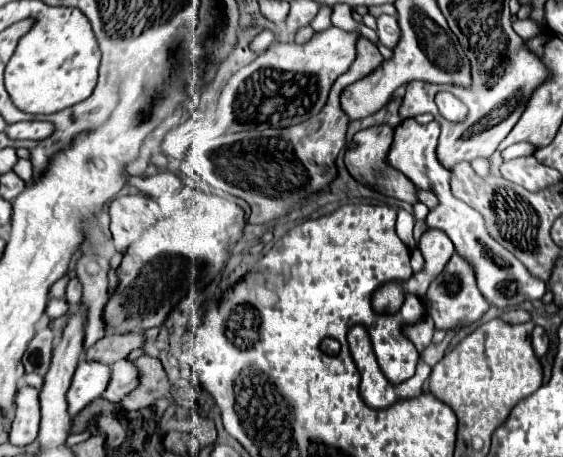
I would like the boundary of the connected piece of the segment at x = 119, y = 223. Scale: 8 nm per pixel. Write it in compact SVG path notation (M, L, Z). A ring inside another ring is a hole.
M119 196L111 202L109 216L113 244L125 254L127 246L141 236L141 230L155 224L159 206L147 196Z

